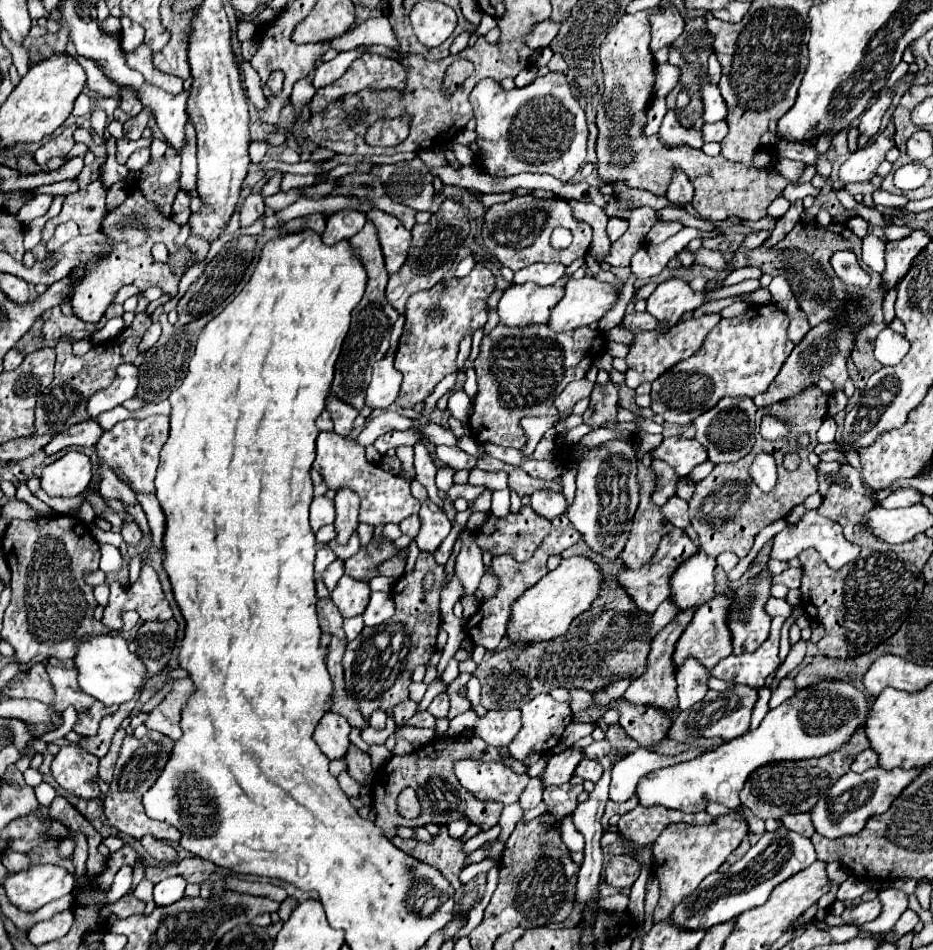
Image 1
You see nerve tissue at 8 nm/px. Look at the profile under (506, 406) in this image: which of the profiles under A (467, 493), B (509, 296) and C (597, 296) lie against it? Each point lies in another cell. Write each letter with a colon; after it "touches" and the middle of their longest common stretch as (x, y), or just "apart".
A: apart
B: touches (521, 326)
C: touches (564, 333)

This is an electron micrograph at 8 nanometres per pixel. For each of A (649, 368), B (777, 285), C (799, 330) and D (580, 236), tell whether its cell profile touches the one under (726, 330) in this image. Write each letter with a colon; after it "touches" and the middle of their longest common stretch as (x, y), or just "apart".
A: touches (692, 355)
B: touches (782, 309)
C: touches (787, 333)
D: apart

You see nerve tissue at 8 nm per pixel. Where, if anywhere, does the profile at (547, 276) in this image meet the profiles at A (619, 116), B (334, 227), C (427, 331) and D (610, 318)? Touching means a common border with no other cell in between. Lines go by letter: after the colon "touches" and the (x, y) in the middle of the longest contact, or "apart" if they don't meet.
A: apart
B: apart
C: apart
D: apart

